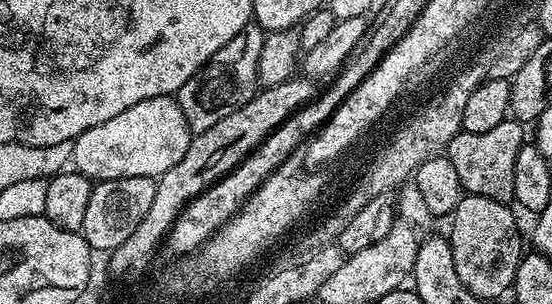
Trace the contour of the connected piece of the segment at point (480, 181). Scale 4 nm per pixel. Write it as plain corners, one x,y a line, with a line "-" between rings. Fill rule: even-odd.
507,120
496,124
489,132
468,132
462,130
446,145
445,157
452,160
452,168
456,168
456,176
460,176
460,184
467,194
488,196
497,202
509,203
514,197
512,172
516,164
516,156
524,144
522,138
523,123

